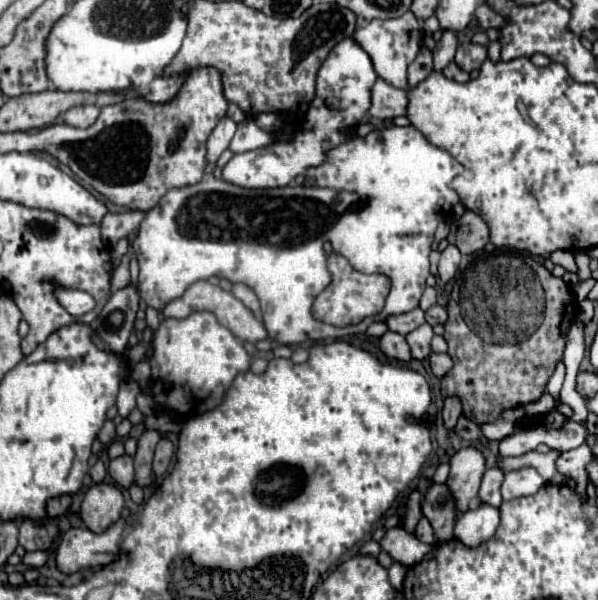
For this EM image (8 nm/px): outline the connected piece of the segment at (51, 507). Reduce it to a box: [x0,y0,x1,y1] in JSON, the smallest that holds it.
[45,495,71,517]

